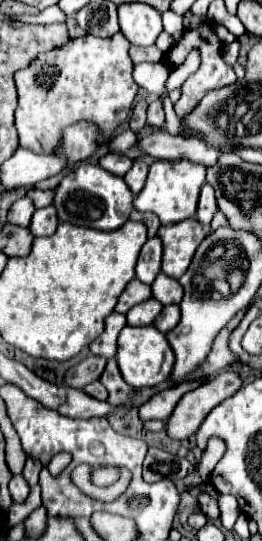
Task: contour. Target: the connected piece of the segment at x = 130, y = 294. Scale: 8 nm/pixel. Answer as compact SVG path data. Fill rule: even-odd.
M133 279L133 281L125 287L125 291L121 293L119 303L115 305L115 311L117 311L117 313L127 313L133 305L143 303L145 299L151 299L151 287L145 285L145 283L141 283L141 281L137 281L137 279Z

